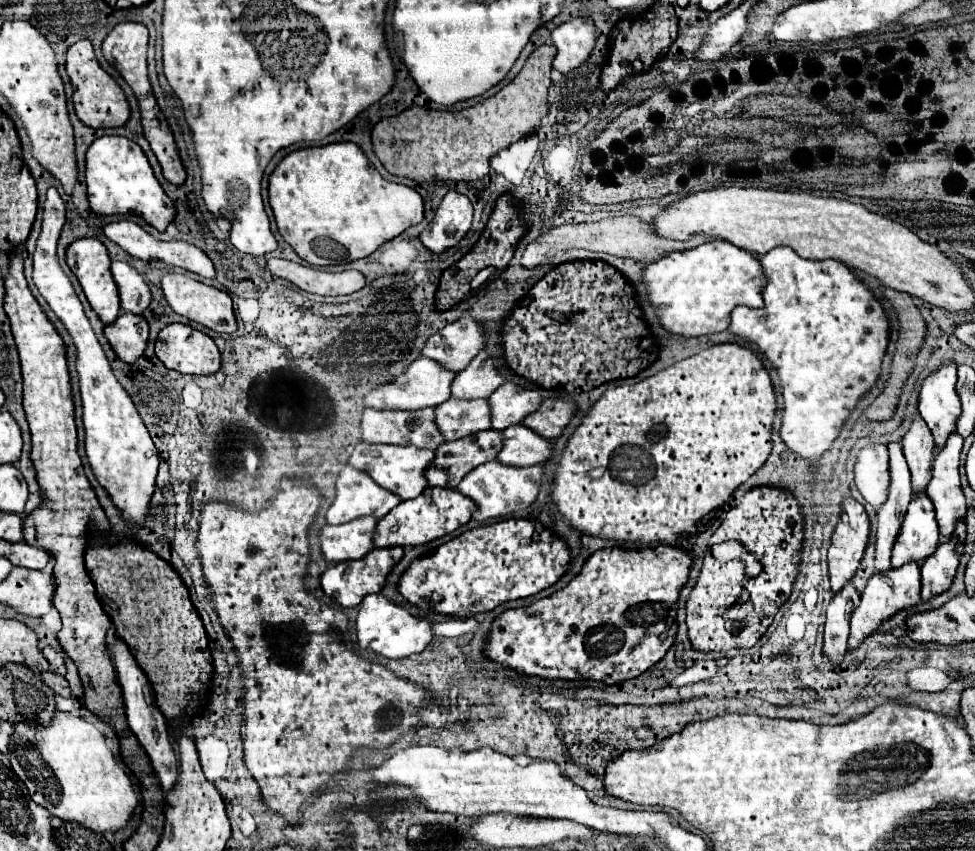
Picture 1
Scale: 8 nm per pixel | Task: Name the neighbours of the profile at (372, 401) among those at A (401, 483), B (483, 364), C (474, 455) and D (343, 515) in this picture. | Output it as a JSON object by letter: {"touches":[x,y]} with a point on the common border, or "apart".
{"A":"apart","B":{"touches":[450,384]},"C":"apart","D":"apart"}

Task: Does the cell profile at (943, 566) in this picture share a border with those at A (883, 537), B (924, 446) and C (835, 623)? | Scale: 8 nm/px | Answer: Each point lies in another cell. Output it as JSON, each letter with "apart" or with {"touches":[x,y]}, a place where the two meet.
{"A":"apart","B":"apart","C":"apart"}

